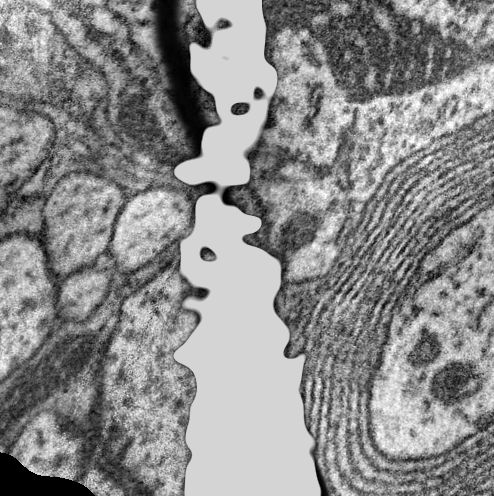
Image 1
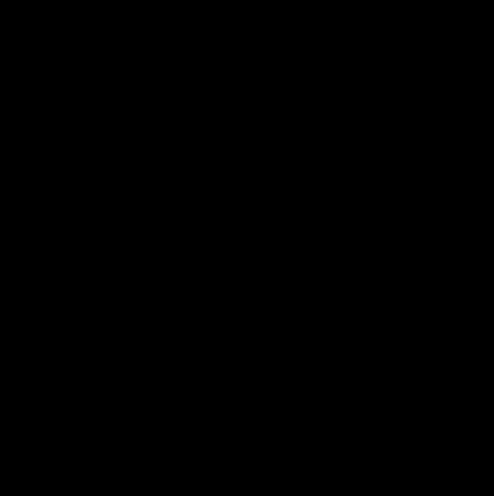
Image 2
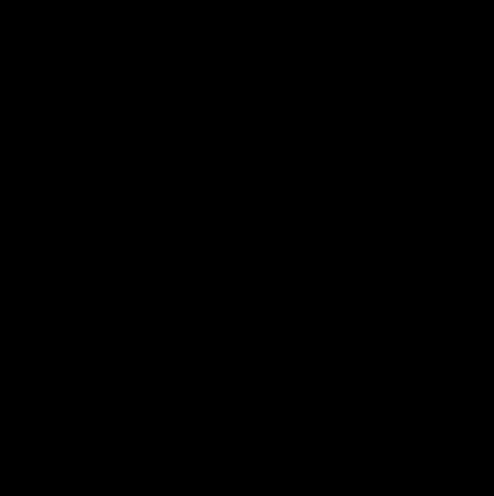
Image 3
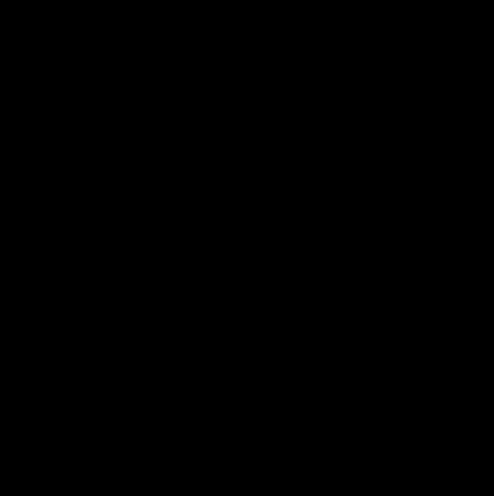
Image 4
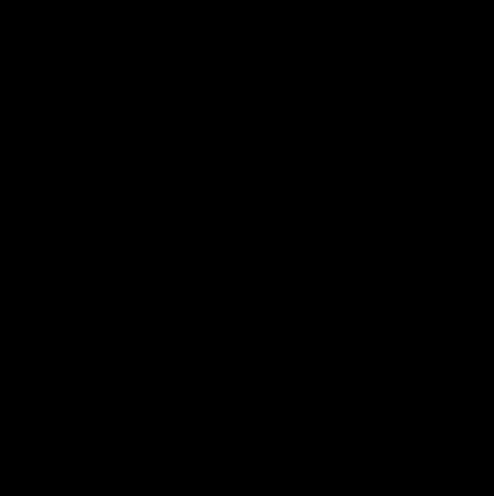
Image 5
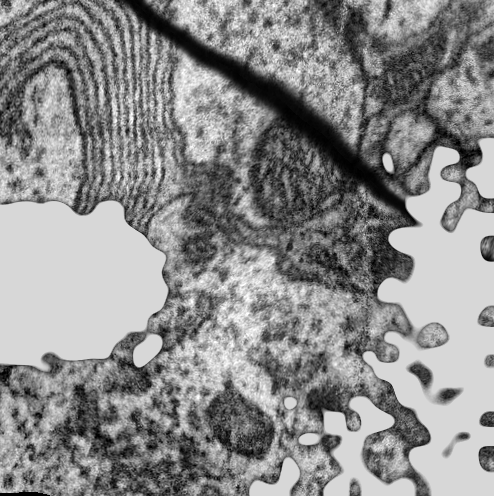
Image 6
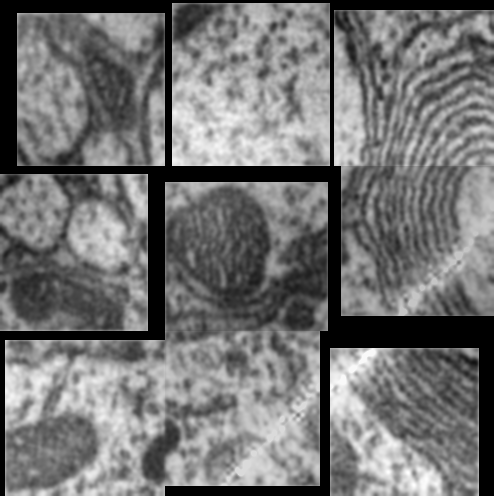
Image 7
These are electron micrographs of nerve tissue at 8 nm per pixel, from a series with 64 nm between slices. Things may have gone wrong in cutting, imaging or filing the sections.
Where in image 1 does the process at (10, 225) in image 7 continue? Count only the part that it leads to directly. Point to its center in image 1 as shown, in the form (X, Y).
(79, 216)

